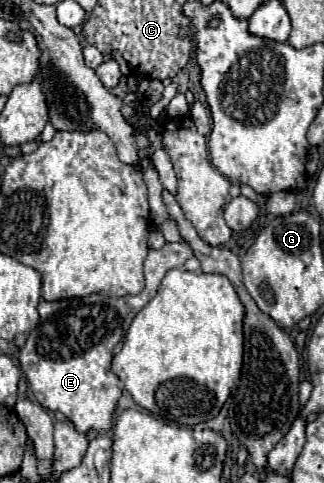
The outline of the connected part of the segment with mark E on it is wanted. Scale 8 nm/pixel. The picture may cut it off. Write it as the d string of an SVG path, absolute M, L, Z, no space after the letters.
M165 243L161 249L151 249L145 259L145 289L139 295L133 297L105 297L105 295L87 295L87 297L75 297L75 299L63 299L63 301L41 301L39 303L39 323L27 337L27 343L23 345L19 353L21 369L27 377L27 383L35 395L35 399L49 411L61 411L69 421L73 421L75 429L81 433L87 433L89 429L107 431L111 429L113 411L117 405L117 399L121 397L121 381L111 371L111 359L115 355L117 345L123 341L133 317L151 301L157 293L157 287L163 279L163 275L173 267L183 267L183 263L193 255L187 243Z

